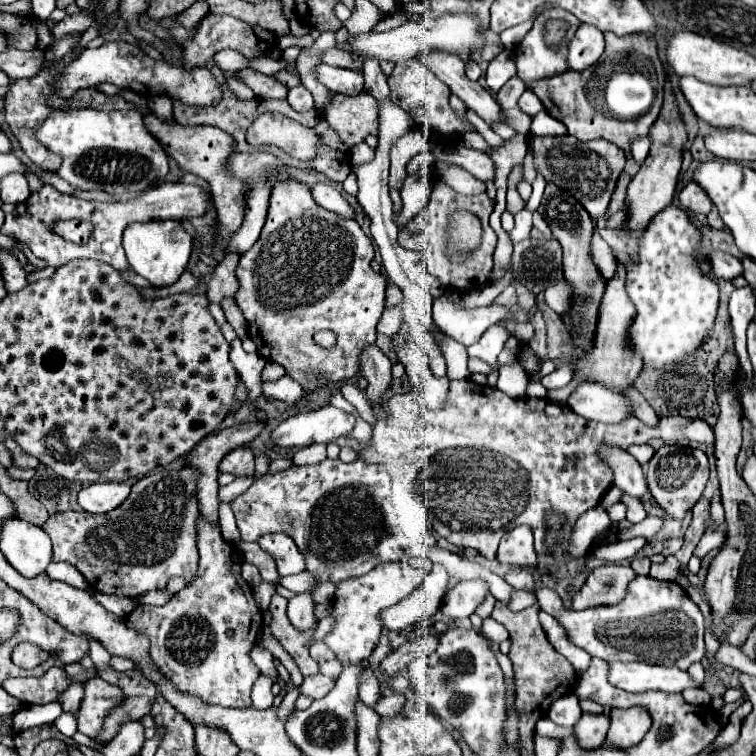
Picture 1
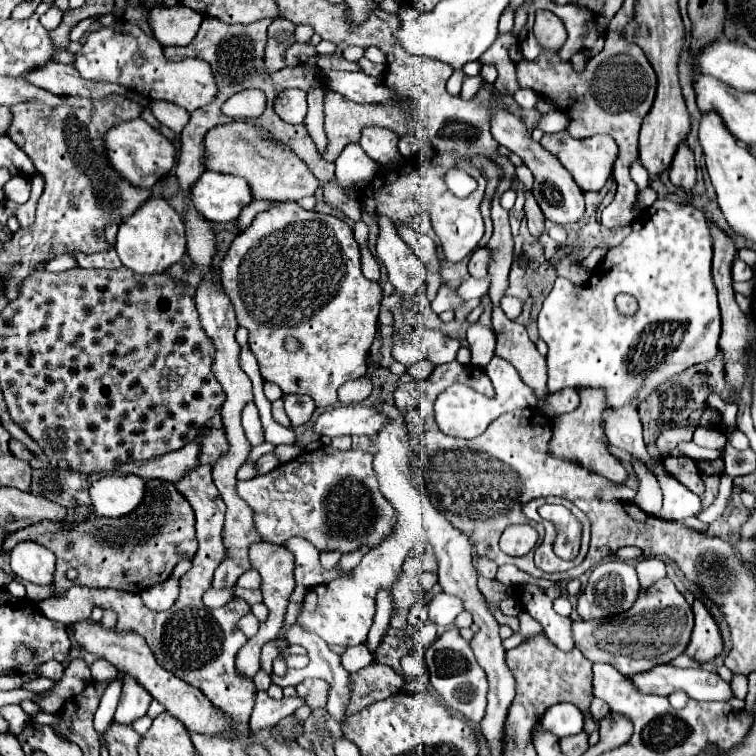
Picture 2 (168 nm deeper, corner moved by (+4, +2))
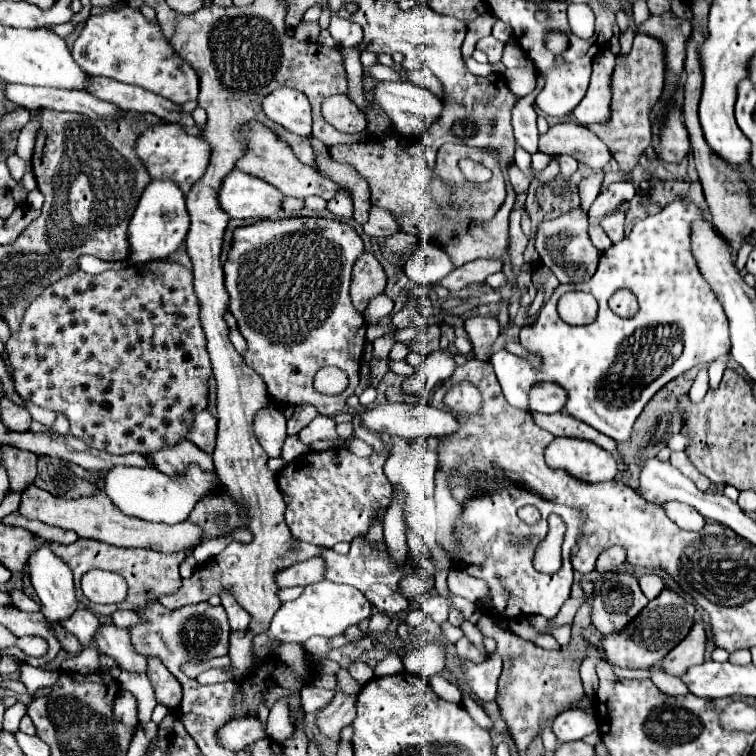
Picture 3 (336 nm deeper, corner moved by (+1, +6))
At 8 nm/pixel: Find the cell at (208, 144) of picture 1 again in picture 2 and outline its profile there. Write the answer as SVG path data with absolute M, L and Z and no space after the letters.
M233 121L213 127L205 137L205 165L219 173L231 173L243 177L253 191L255 199L271 201L299 201L315 195L319 181L307 169L307 165L289 149L289 145L269 139L269 131L261 125L247 121Z

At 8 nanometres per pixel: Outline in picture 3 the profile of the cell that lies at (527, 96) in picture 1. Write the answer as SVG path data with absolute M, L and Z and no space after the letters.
M520 67L520 69L506 69L504 79L508 83L508 89L516 97L526 97L536 89L536 71L532 67Z

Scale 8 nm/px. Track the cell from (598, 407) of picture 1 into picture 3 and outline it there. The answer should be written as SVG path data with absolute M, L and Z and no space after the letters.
M540 383L532 387L530 393L530 411L540 413L558 413L564 409L568 393L556 383Z

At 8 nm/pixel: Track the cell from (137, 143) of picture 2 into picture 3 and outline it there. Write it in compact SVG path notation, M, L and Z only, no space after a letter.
M154 125L148 127L144 133L138 135L134 151L138 159L146 165L148 173L156 181L170 179L174 183L188 183L192 185L204 175L208 165L208 143L200 137L186 135L178 125Z

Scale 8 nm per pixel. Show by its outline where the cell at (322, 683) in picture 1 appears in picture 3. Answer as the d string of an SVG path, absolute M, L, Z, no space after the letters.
M246 717L246 719L236 719L230 721L228 725L224 725L224 729L220 729L220 741L224 741L224 745L228 745L228 749L244 749L246 745L250 745L252 741L258 739L266 739L266 723L260 721L258 717Z

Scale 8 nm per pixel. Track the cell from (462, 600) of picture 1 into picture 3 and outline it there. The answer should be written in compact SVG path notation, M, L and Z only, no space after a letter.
M428 595L422 607L424 607L426 615L428 615L434 623L438 623L438 625L442 625L442 623L448 619L450 605L448 605L448 599L442 597L442 595Z

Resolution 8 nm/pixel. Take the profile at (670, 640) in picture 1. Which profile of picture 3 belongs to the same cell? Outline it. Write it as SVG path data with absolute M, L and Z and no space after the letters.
M666 587L656 599L652 599L636 619L632 619L622 631L600 637L600 649L604 659L624 669L648 669L662 661L690 631L694 623L694 605L682 599L674 589Z

